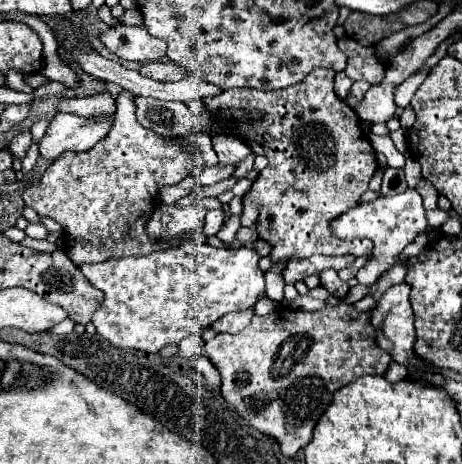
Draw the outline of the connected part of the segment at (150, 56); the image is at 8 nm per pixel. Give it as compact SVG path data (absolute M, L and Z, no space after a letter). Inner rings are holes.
M119 24L101 34L101 42L119 58L129 58L135 62L151 62L165 56L165 40L149 36L145 26L125 26Z

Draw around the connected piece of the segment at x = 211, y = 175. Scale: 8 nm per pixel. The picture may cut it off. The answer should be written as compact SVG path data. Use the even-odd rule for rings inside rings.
M213 166L213 168L207 168L199 174L199 186L207 186L207 184L215 184L215 182L221 182L225 178L229 178L233 174L235 168L221 168L221 166Z

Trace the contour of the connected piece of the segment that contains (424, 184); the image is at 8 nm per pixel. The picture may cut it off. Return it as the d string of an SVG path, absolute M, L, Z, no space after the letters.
M421 180L421 182L417 184L417 188L419 188L419 192L423 194L423 204L425 204L425 208L427 208L427 210L437 210L437 198L439 198L437 188L435 188L429 180Z

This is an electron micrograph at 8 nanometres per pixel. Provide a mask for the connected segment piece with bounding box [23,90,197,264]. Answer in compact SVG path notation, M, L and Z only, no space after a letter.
M129 90L119 92L115 102L117 102L117 114L113 118L111 132L103 140L99 140L87 152L79 152L79 154L67 152L65 156L57 158L47 168L43 178L23 192L25 206L33 208L39 216L53 218L65 228L67 244L69 244L67 254L75 264L101 262L105 258L143 256L143 254L151 254L153 250L167 248L163 240L153 242L153 238L147 236L145 224L149 222L153 208L159 204L159 188L177 184L179 180L189 176L195 168L197 148L187 146L187 150L183 150L181 142L163 140L153 130L143 128L135 120L135 104L133 104L133 94Z

